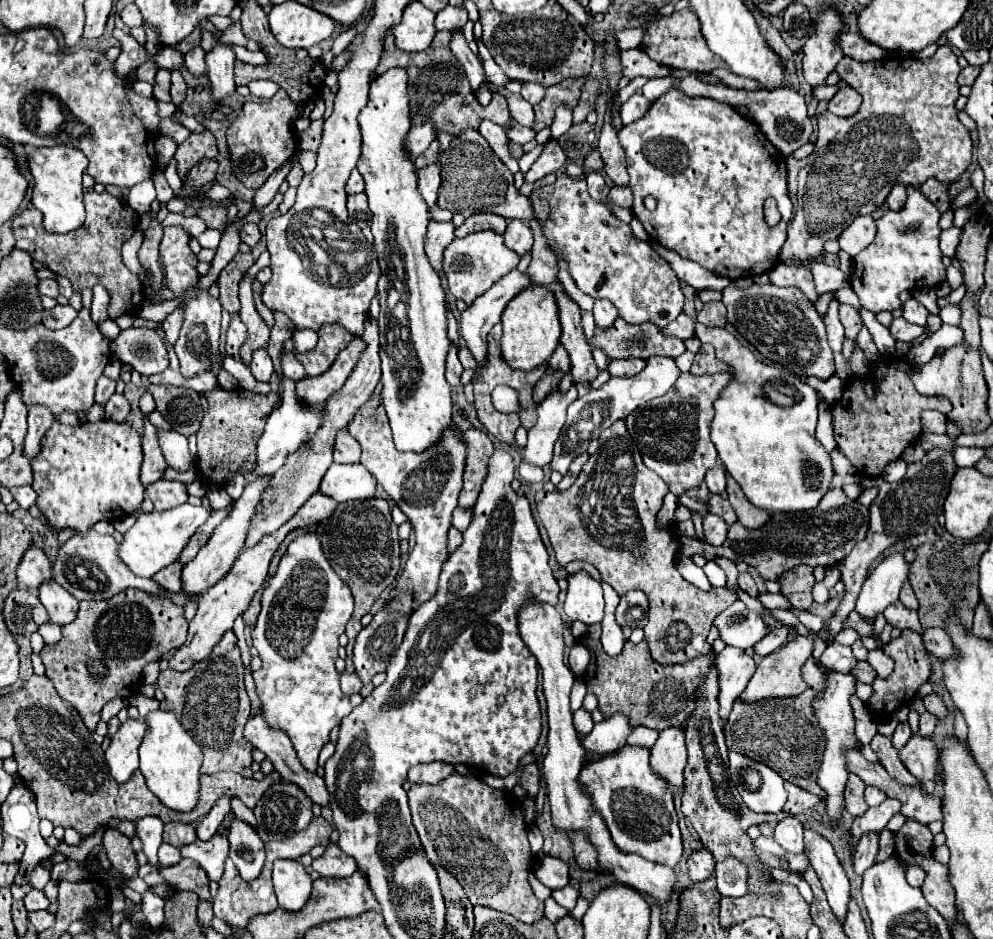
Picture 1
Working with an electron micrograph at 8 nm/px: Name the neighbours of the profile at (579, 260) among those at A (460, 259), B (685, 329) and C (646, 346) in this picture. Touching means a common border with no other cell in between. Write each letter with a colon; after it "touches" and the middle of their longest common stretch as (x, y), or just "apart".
A: apart
B: touches (673, 320)
C: touches (640, 323)

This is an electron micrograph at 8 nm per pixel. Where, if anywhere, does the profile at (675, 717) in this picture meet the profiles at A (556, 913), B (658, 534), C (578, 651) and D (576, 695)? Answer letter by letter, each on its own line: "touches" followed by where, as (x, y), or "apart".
A: apart
B: touches (672, 663)
C: touches (589, 653)
D: touches (585, 684)

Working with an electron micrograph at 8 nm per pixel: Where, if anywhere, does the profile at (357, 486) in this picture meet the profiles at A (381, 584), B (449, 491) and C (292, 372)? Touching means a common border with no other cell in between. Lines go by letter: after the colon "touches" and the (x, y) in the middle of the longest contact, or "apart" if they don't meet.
A: touches (356, 499)
B: touches (369, 472)
C: apart

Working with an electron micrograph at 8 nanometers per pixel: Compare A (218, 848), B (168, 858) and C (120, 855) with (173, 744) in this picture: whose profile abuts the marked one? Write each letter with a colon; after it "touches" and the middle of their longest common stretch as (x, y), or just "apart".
A: apart
B: apart
C: apart

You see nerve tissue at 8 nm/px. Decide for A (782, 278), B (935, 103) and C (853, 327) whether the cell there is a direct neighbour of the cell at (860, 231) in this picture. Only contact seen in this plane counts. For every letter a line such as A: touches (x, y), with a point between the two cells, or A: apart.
A: apart
B: touches (852, 221)
C: apart

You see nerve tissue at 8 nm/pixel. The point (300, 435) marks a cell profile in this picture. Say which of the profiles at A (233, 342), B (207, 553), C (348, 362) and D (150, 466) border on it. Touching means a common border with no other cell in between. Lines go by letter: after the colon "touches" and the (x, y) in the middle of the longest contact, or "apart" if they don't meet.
A: apart
B: touches (257, 478)
C: touches (301, 400)
D: apart

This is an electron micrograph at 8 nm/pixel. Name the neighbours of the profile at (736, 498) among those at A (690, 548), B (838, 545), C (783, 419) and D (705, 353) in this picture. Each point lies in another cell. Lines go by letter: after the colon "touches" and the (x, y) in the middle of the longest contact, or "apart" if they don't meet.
A: apart
B: touches (752, 528)
C: touches (745, 494)
D: apart

